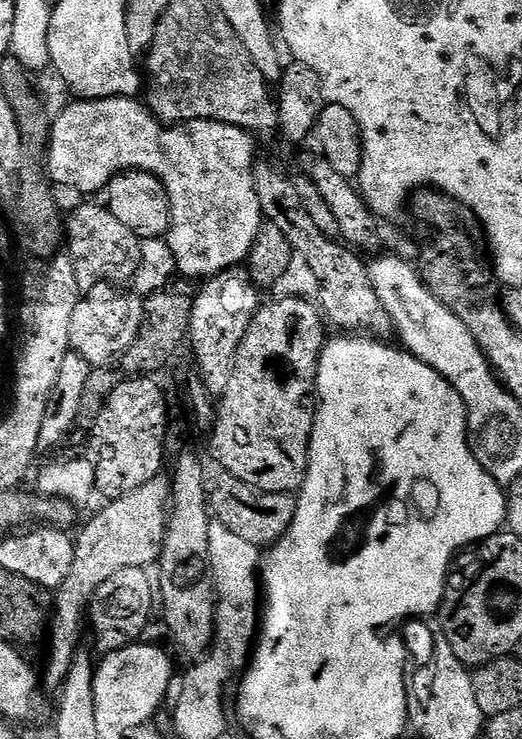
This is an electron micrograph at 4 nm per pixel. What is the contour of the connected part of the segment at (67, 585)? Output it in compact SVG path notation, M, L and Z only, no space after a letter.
M167 475L156 476L146 486L138 486L138 490L130 490L130 494L122 494L117 500L107 501L105 508L81 530L80 536L75 537L76 549L74 550L74 566L70 566L70 574L62 586L55 589L54 607L50 621L50 640L52 645L48 648L48 668L52 671L53 689L64 687L66 674L70 674L72 660L76 657L81 647L80 635L86 632L86 609L91 605L96 591L118 570L130 570L131 568L151 569L159 561L166 534L168 533L168 517L172 507L172 481Z

